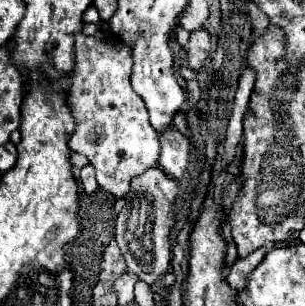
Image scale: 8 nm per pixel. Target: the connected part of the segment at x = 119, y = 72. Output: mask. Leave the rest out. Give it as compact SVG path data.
M84 33L74 35L76 39L76 69L74 69L74 81L68 97L68 105L74 109L76 119L76 131L70 135L70 149L76 153L82 153L90 159L90 163L96 167L96 179L98 185L112 193L114 197L126 197L130 191L130 181L138 175L142 175L148 169L158 167L160 157L160 141L158 133L148 121L148 111L140 95L130 85L130 73L132 73L132 57L126 45L120 43L120 39L108 39L100 41L94 37L86 37Z

